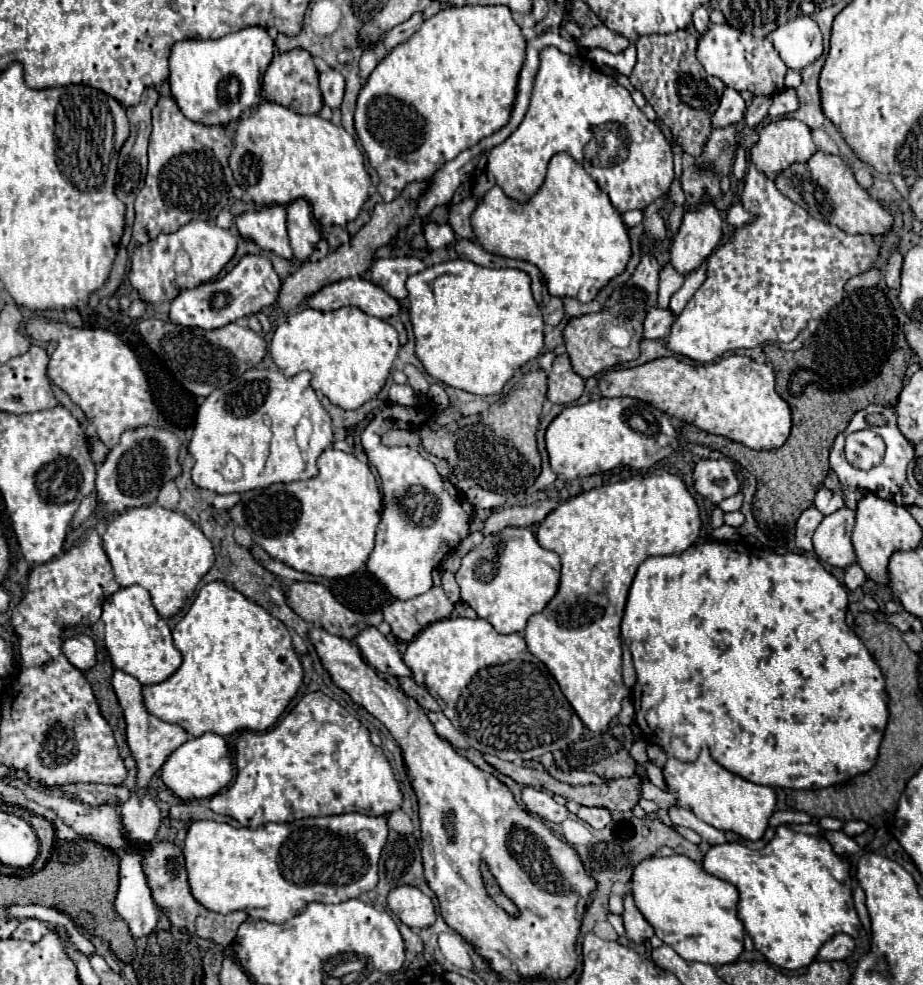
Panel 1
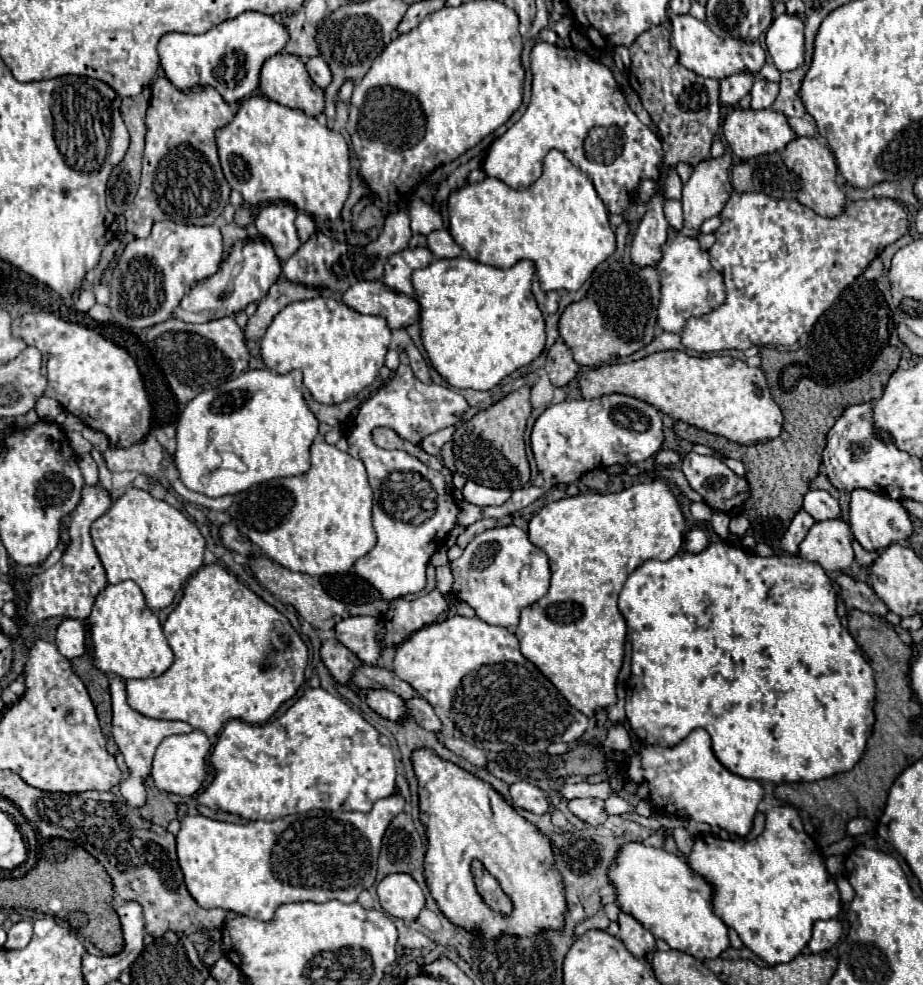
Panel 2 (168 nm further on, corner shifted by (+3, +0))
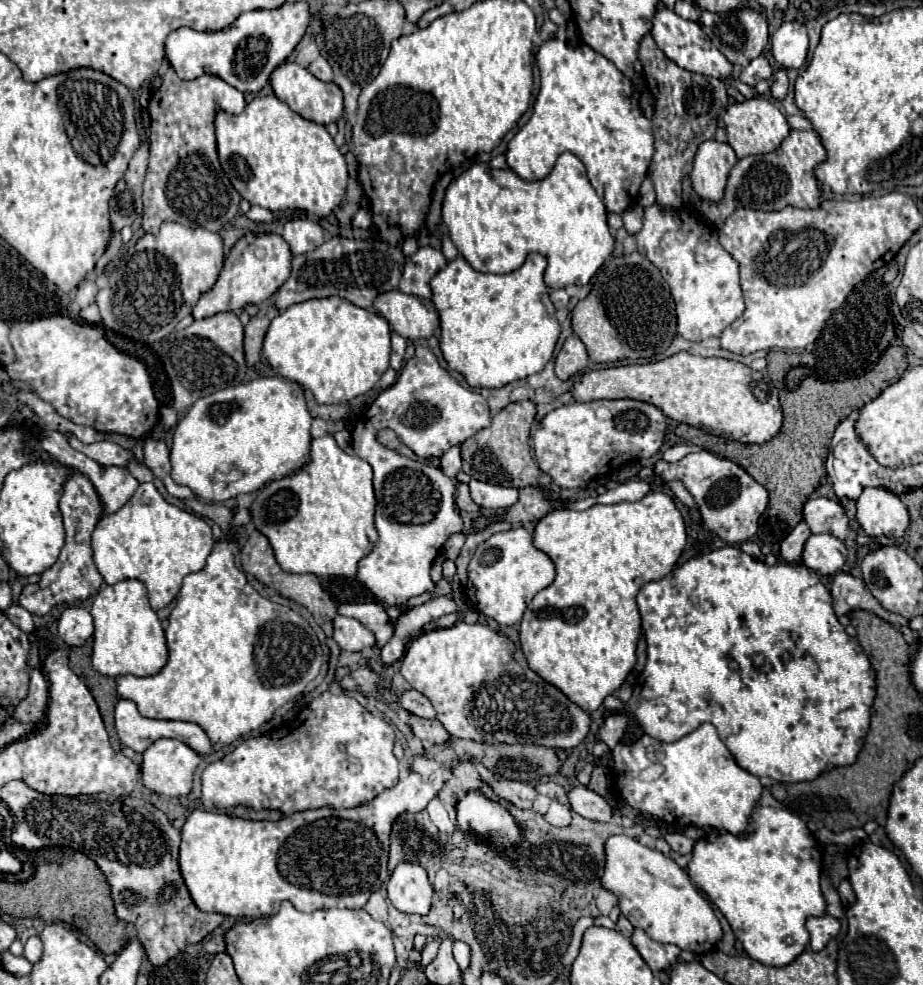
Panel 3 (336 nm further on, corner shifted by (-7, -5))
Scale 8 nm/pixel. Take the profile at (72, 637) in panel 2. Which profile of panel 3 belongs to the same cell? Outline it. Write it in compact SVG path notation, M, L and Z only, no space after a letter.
M66 606L58 618L58 634L68 646L82 646L92 636L92 616L82 606Z

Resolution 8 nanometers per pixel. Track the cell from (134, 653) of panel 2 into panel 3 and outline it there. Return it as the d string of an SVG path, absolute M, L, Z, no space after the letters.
M122 580L114 586L102 586L102 590L90 602L90 614L94 618L94 646L92 666L106 676L152 676L168 662L168 648L164 628L156 612L148 604L146 586L140 580Z

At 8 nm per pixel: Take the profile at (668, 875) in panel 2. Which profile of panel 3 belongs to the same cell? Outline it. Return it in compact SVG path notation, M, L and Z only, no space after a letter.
M622 834L608 838L604 844L604 858L606 864L600 882L618 898L622 914L634 928L642 928L656 942L676 944L678 948L690 950L698 956L716 948L722 938L722 928L714 910L700 896L688 874L670 858Z

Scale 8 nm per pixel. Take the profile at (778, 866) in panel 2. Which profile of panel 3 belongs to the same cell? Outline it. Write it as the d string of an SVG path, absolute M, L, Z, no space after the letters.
M754 808L750 814L750 824L752 828L746 838L732 834L710 834L700 838L694 844L692 860L688 862L688 876L726 916L734 936L742 942L744 952L750 958L766 966L788 966L806 950L810 942L806 918L826 914L826 902L820 890L822 854L806 824L784 808Z

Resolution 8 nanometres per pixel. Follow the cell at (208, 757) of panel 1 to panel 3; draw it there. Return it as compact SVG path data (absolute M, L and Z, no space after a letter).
M158 738L156 742L152 742L152 746L148 746L148 750L142 752L142 764L140 764L142 782L152 792L164 796L186 796L192 790L192 774L200 764L200 760L202 758L184 742L174 738Z

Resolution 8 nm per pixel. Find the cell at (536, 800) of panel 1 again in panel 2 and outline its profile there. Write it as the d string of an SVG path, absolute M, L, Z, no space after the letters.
M528 781L512 783L510 785L510 797L512 797L514 807L522 807L530 813L544 815L544 813L550 811L550 801L548 801L546 791L538 789L536 785L532 785Z

